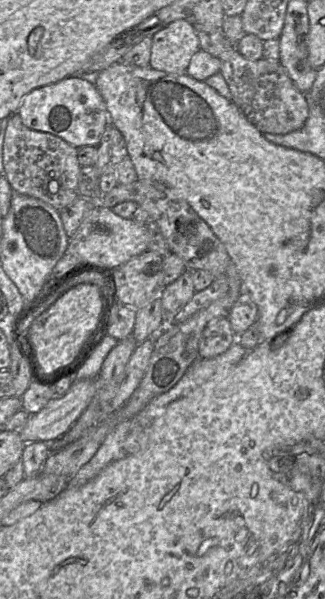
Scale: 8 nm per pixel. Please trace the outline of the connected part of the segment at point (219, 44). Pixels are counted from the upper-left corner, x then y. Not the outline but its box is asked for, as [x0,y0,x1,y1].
[195,24,309,134]

